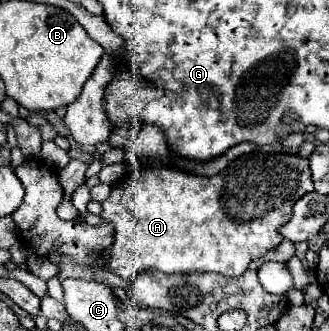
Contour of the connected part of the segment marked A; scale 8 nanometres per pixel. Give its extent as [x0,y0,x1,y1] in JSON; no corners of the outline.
[101,151,313,279]

